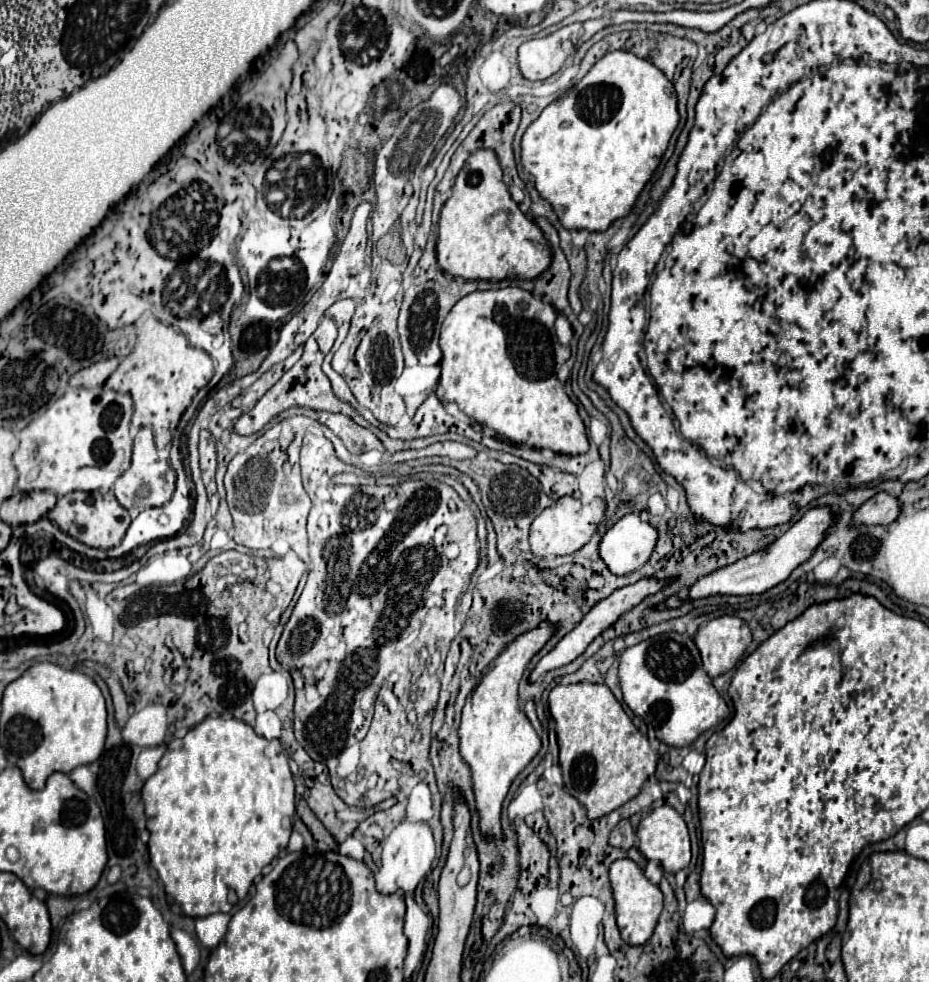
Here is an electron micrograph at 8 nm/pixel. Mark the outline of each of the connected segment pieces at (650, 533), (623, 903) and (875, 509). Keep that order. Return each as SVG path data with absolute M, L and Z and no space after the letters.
M629 513L601 537L599 557L605 561L611 573L627 575L647 563L655 543L655 527L641 521L637 513Z
M619 859L611 865L611 885L613 885L613 897L615 897L615 913L617 913L617 925L621 931L621 937L629 945L643 945L653 935L653 929L659 921L661 909L663 909L663 893L657 885L653 885L643 871L633 863L631 859Z
M877 493L853 513L853 525L889 525L899 515L899 501L889 493Z

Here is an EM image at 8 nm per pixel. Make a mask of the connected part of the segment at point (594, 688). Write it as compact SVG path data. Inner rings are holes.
M575 683L575 685L555 685L551 695L549 695L549 711L551 711L551 717L555 719L555 731L557 731L557 741L559 741L559 763L561 763L561 769L563 769L563 781L565 781L565 789L585 805L587 809L587 817L589 819L599 819L615 809L619 809L621 805L625 805L627 801L631 801L643 787L643 783L647 781L649 775L653 775L657 768L659 757L651 747L649 747L649 741L643 739L643 735L637 731L637 727L633 725L631 717L625 713L625 709L621 707L621 703L615 699L615 695L611 693L611 689L607 685L599 685L599 683Z

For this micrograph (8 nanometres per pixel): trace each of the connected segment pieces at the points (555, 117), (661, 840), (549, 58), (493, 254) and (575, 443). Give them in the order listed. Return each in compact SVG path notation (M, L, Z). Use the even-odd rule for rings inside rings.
M611 51L527 127L521 139L521 163L565 229L603 231L631 211L645 183L659 167L677 123L677 95L665 73L633 53Z
M663 805L663 807L647 813L637 827L637 837L639 837L639 851L647 859L659 861L663 871L667 871L667 873L677 873L677 871L685 869L691 861L691 843L687 825L685 825L683 817L669 805Z
M603 17L573 23L539 39L529 39L519 47L519 69L529 81L543 81L557 73L571 55L573 43L583 43L603 27Z
M479 149L479 153L469 155L459 171L453 195L441 209L437 259L439 267L455 277L485 281L503 281L507 277L535 279L549 267L549 243L543 231L511 199L495 151Z
M505 287L505 289L489 289L489 291L475 291L469 293L467 297L463 297L459 303L455 303L455 307L449 311L449 315L443 321L441 327L441 351L443 351L443 359L441 359L441 381L439 385L445 391L445 401L453 401L459 405L461 411L465 411L469 417L473 417L477 423L495 429L499 435L505 435L507 439L515 441L515 443L527 443L529 447L537 447L537 449L551 449L555 453L563 453L563 455L581 455L589 449L589 441L585 435L585 425L583 419L577 413L577 405L567 397L563 385L557 381L557 371L555 371L555 309L539 299L535 299L529 291L523 291L519 287ZM515 367L525 367L525 377L515 369Z

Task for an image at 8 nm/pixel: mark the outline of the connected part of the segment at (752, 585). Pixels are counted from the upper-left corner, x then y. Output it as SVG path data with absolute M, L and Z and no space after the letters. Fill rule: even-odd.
M817 507L817 509L809 509L795 525L791 525L779 539L775 539L771 545L767 545L763 551L755 551L747 557L737 559L731 565L725 565L701 579L697 579L687 593L689 601L695 599L705 599L711 595L755 595L755 593L763 593L775 585L779 585L781 581L785 581L791 571L795 567L799 567L803 561L807 561L815 547L821 543L821 539L825 537L825 531L833 525L833 517L829 507Z

